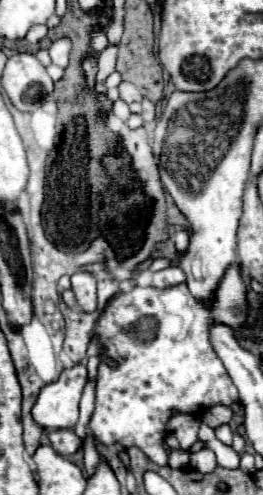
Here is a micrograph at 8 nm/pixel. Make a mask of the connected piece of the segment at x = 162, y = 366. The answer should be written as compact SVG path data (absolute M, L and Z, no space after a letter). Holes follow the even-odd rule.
M232 265L228 269L228 273L224 275L224 281L220 283L220 287L216 291L216 303L210 309L206 305L198 303L190 295L190 291L184 283L174 285L174 287L164 287L164 289L134 287L126 293L120 293L118 297L114 297L106 305L106 309L94 329L94 335L98 335L100 343L104 345L104 355L118 361L116 369L110 369L106 363L100 363L100 367L98 367L96 409L90 419L90 431L96 437L96 441L102 445L120 443L126 449L136 445L150 457L150 461L154 461L156 465L166 465L168 453L162 447L162 441L166 437L166 421L174 409L200 415L204 409L208 409L212 405L218 405L218 403L230 405L230 403L238 401L238 391L234 385L230 385L228 373L208 341L208 329L210 329L212 321L222 321L232 327L240 325L240 321L244 319L244 309L246 309L246 285L244 285L244 279L236 265ZM146 317L152 317L156 321L152 339L140 337L138 325Z

